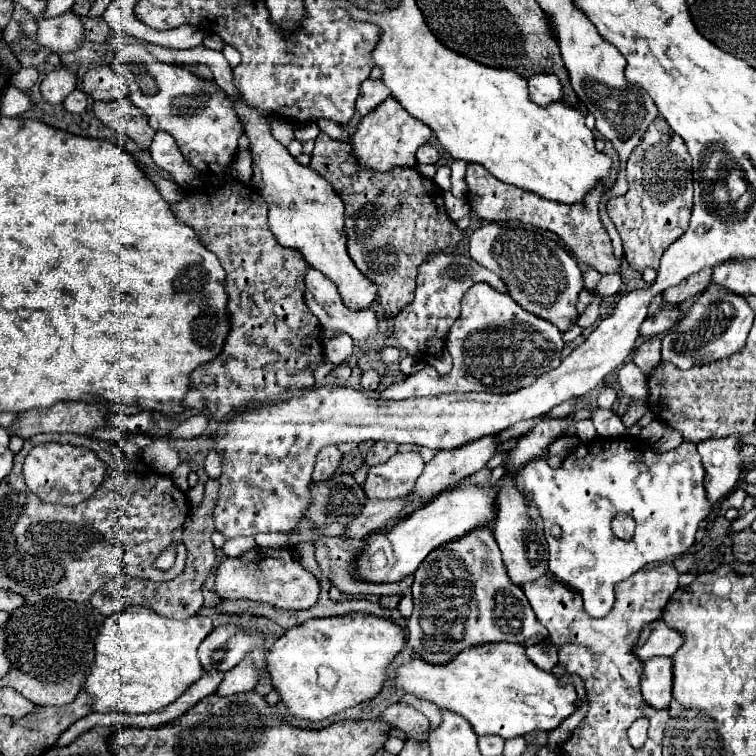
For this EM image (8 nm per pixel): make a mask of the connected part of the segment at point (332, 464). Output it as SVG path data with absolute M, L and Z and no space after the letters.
M324 446L324 450L320 450L320 454L316 456L312 480L314 482L328 480L336 472L336 468L340 464L340 458L342 458L342 452L338 450L338 446Z

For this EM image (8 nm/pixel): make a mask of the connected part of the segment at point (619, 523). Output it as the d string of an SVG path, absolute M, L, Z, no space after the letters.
M616 516L614 518L614 534L620 536L622 540L630 540L632 534L634 534L634 520L630 516Z

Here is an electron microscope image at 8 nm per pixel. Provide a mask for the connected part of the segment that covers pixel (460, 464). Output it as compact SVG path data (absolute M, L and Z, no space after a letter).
M490 434L488 438L478 438L476 442L468 442L464 446L458 446L456 450L438 450L436 456L430 462L426 462L426 468L424 468L422 476L418 478L414 492L418 494L418 498L430 500L432 496L440 494L442 490L458 484L462 478L466 478L466 476L478 472L480 468L484 468L486 462L498 452L498 448L500 448L498 434Z

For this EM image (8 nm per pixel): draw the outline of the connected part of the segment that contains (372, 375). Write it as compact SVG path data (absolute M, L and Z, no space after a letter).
M366 370L362 374L362 388L364 390L376 390L380 386L380 376L376 370Z

